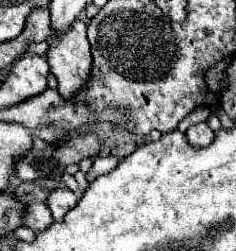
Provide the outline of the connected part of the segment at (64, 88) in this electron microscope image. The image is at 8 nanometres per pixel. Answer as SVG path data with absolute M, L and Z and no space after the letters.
M77 18L67 32L61 32L61 34L51 32L51 36L45 42L49 44L47 60L51 66L51 72L57 76L57 82L59 82L57 90L67 100L71 92L79 92L79 88L83 88L83 80L87 80L91 70L91 46L87 40L87 24Z

